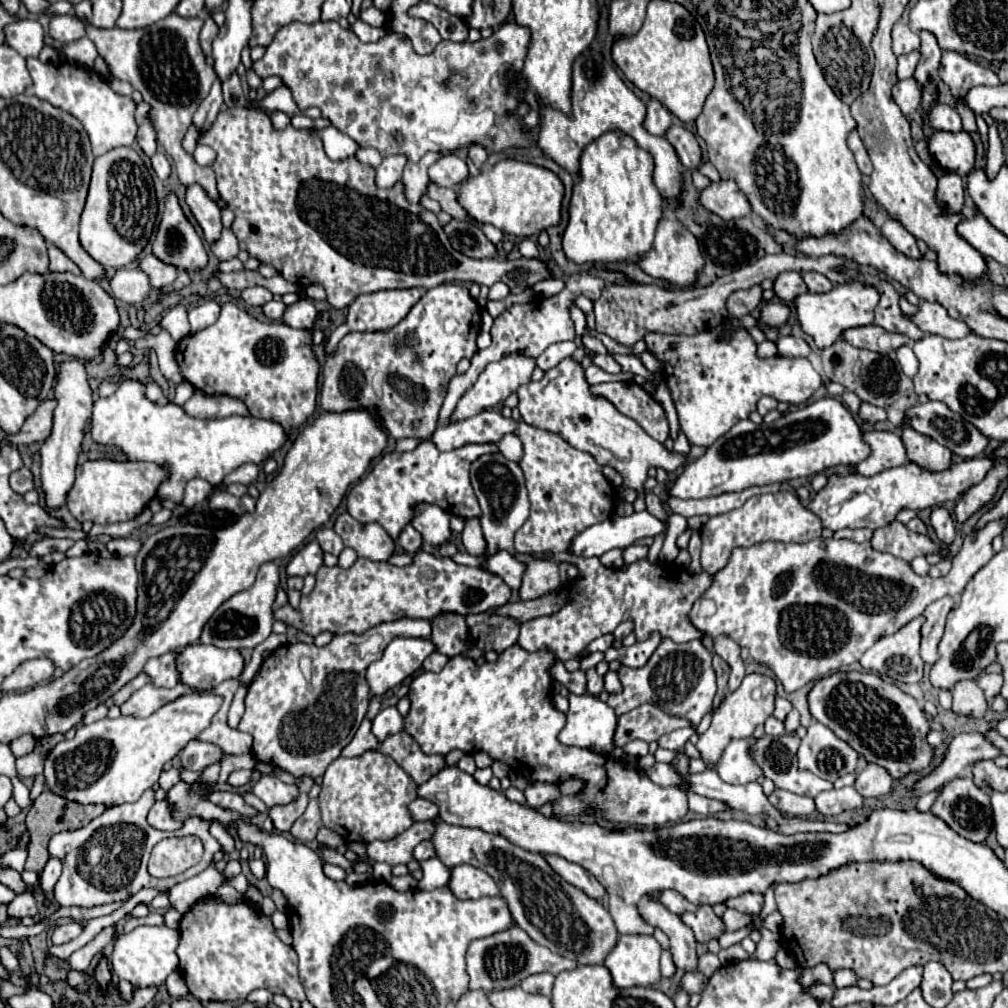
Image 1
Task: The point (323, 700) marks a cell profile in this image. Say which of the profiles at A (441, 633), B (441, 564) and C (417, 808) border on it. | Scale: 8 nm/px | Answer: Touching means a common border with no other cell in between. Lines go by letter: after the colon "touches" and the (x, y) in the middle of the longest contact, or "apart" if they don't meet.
A: touches (431, 628)
B: touches (382, 622)
C: apart

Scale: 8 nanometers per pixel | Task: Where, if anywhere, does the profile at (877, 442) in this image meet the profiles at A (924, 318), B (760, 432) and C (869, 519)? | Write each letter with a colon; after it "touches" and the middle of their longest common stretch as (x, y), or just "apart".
A: apart
B: touches (869, 450)
C: touches (880, 470)

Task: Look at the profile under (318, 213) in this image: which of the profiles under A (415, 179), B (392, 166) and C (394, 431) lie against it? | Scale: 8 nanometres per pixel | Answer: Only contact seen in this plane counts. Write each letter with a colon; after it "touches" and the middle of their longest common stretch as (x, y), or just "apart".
A: touches (405, 195)
B: touches (378, 186)
C: touches (446, 282)

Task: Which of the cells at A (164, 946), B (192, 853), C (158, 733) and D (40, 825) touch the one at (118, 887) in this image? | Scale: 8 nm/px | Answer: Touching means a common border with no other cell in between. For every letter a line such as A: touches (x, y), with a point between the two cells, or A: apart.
A: apart
B: touches (181, 871)
C: touches (129, 802)
D: touches (71, 830)

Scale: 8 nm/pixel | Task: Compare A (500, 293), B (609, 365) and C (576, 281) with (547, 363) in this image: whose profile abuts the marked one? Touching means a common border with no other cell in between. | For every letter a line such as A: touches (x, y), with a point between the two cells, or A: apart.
A: apart
B: apart
C: touches (555, 342)

